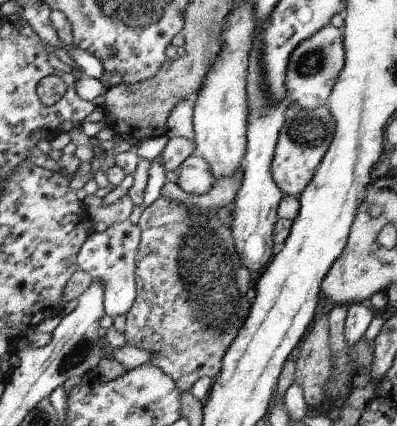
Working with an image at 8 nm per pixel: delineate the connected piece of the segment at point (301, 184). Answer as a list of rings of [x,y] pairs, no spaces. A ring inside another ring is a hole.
[[[322,104],[314,110],[296,112],[295,116],[285,120],[277,140],[274,158],[270,164],[272,178],[283,194],[299,197],[312,180],[316,166],[320,164],[336,132],[336,120],[332,118],[328,106]]]

